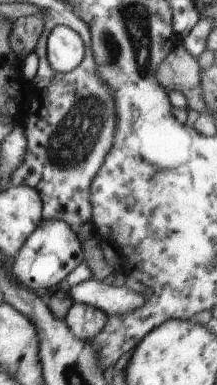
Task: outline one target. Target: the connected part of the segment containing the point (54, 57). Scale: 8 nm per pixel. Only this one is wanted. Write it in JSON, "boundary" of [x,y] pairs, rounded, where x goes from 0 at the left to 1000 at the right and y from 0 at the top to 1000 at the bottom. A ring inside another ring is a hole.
{"boundary":[[[263,68],[226,91],[221,164],[253,187],[327,187],[364,171],[392,132],[378,99],[318,70]]]}

